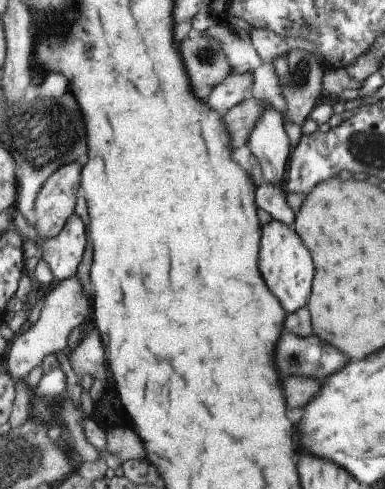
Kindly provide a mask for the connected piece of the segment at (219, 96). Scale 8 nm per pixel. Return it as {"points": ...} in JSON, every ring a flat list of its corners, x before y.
{"points":[[250,71,242,74,234,73,221,82,218,88,214,88,214,92,208,98,208,104,226,114,230,108,249,96,256,80,256,73]]}

